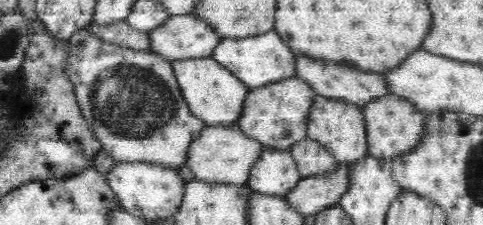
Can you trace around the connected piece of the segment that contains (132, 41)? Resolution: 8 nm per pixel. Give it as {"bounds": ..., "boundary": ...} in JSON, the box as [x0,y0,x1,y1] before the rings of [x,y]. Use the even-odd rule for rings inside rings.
{"bounds":[86,20,152,51],"boundary":[[[126,20],[101,26],[96,22],[90,22],[86,28],[100,36],[108,43],[119,44],[120,47],[135,48],[136,50],[150,51],[152,47],[148,32],[138,31],[127,24]]]}

